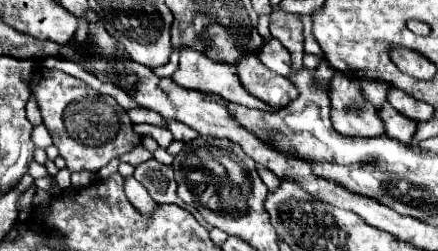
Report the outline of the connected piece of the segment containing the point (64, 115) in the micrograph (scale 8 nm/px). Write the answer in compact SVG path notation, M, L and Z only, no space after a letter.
M34 67L30 91L38 99L44 125L54 137L54 145L66 159L70 171L92 171L108 165L114 157L130 151L140 143L140 137L132 131L132 121L122 113L122 107L112 97L100 97L94 89L76 77L70 77L56 69Z

